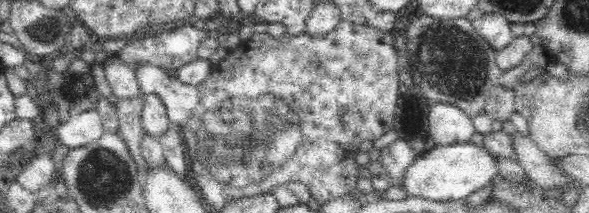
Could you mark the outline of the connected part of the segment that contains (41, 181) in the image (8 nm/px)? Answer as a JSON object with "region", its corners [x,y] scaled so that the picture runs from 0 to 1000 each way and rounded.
{"region":[[[54,723],[46,765],[34,789],[34,812],[27,826],[39,887],[59,911],[76,878],[83,850],[92,845],[95,812],[87,723]]]}

